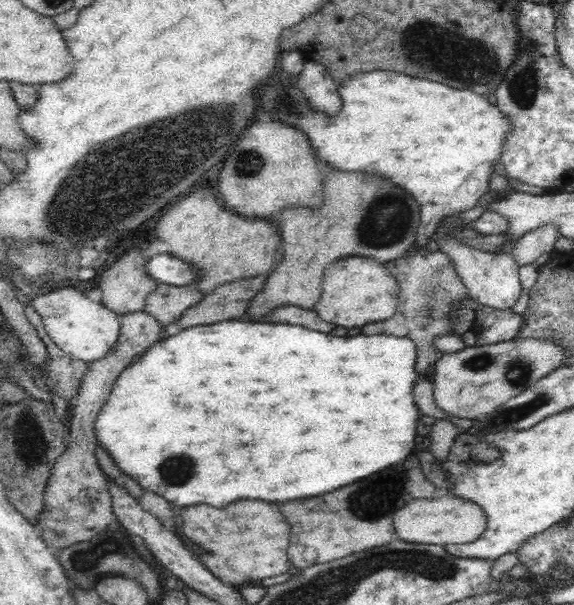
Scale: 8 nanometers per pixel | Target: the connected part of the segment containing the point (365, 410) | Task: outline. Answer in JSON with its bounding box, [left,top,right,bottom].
[94,320,417,508]

